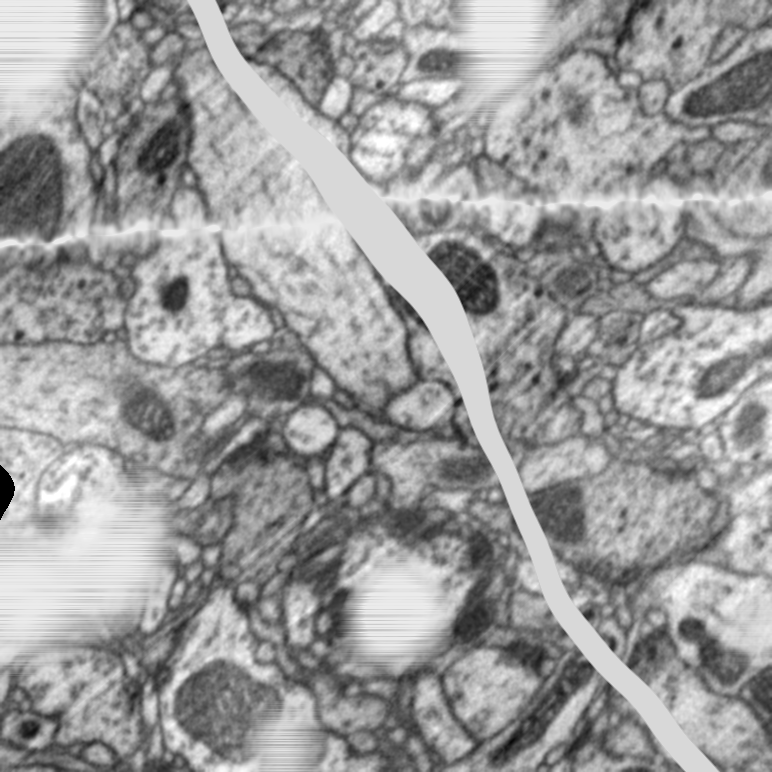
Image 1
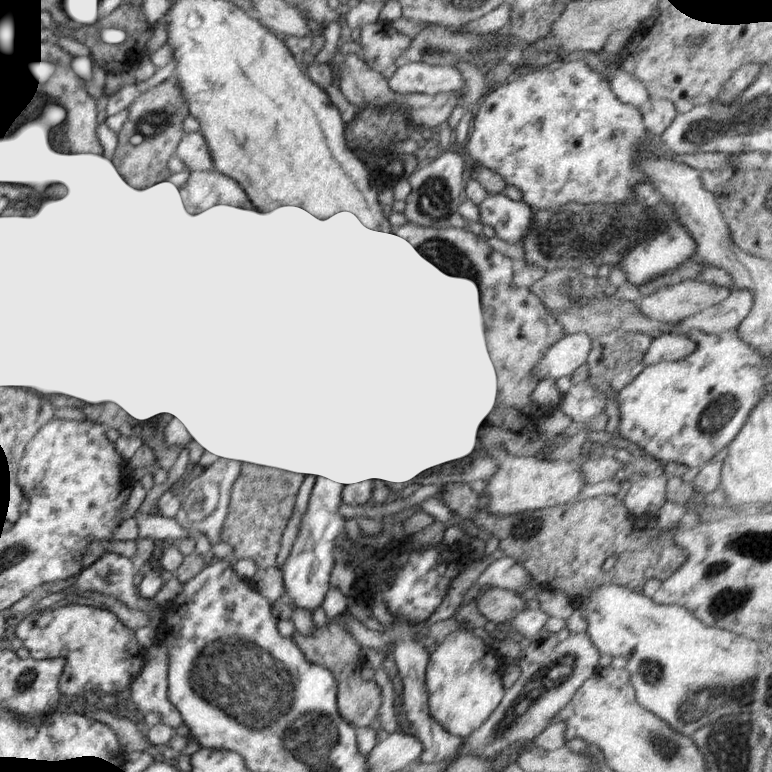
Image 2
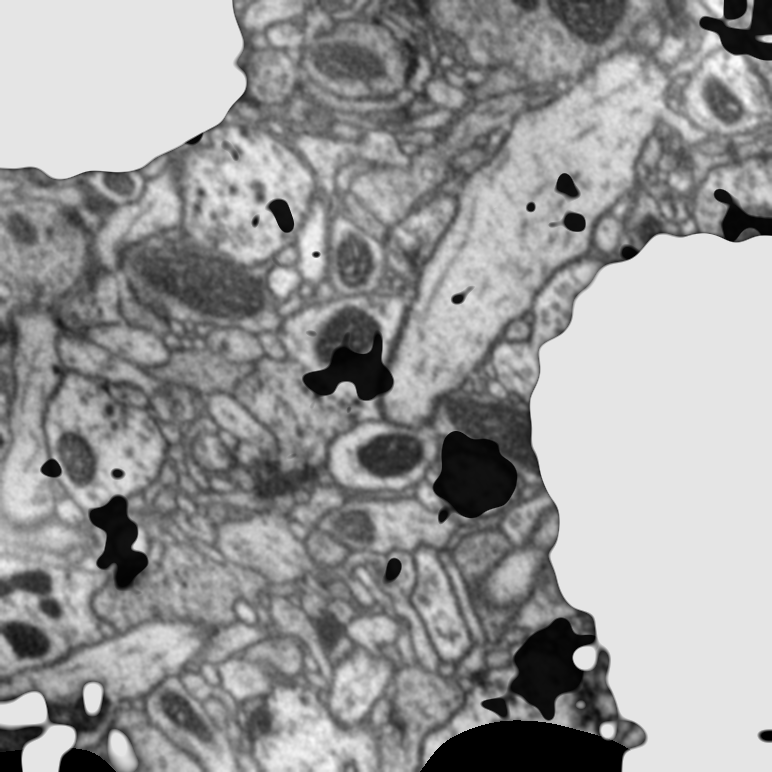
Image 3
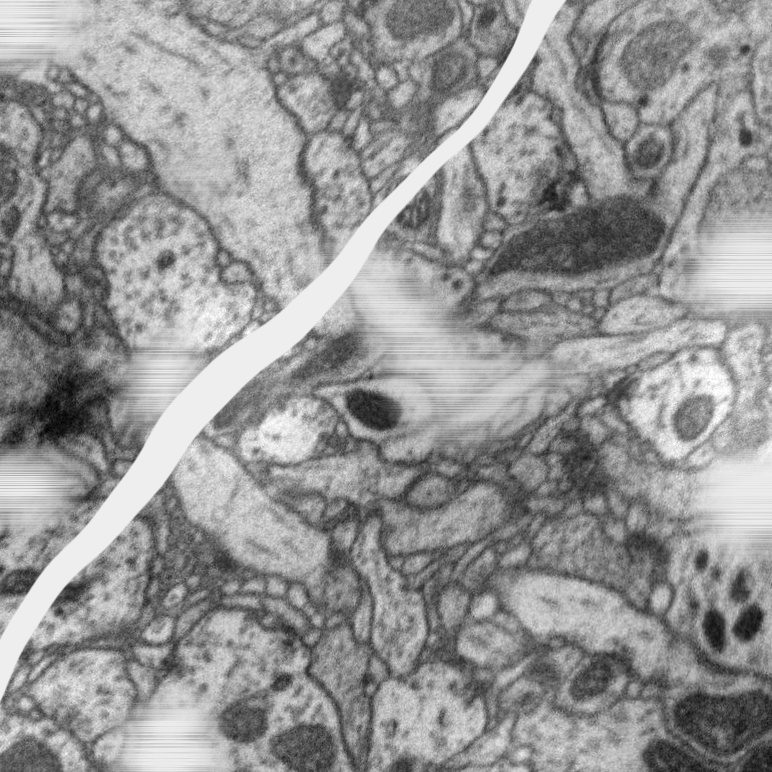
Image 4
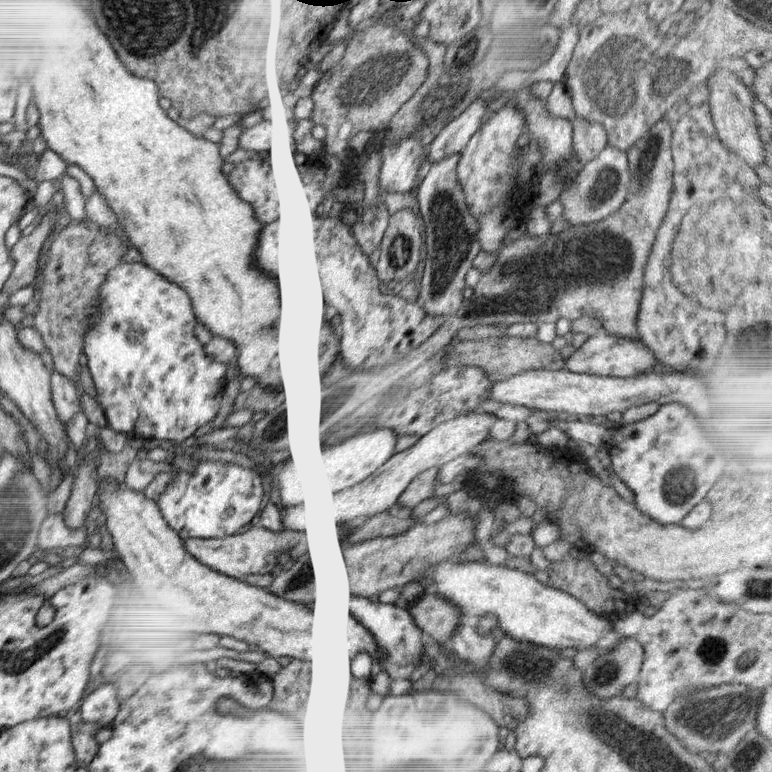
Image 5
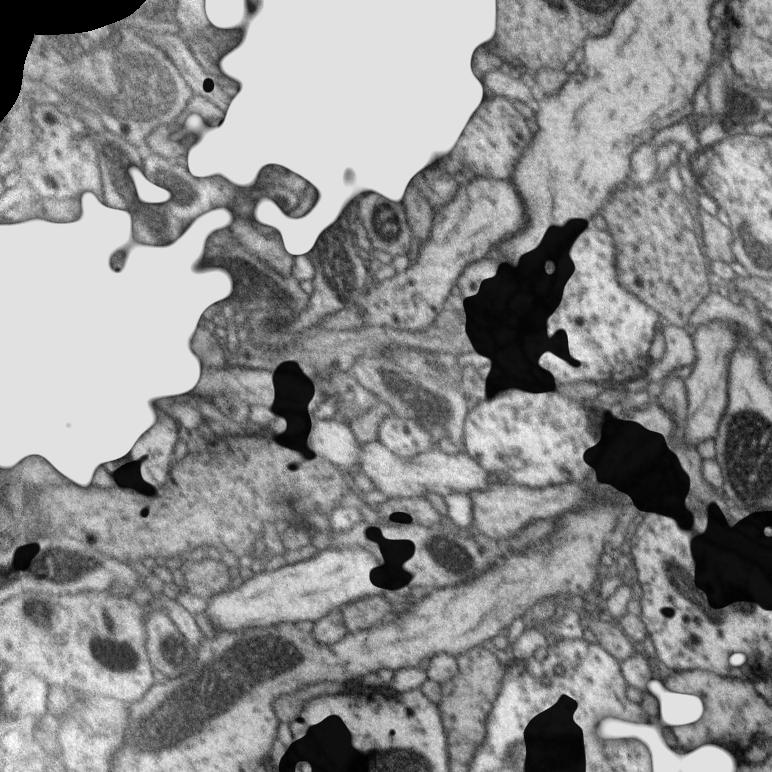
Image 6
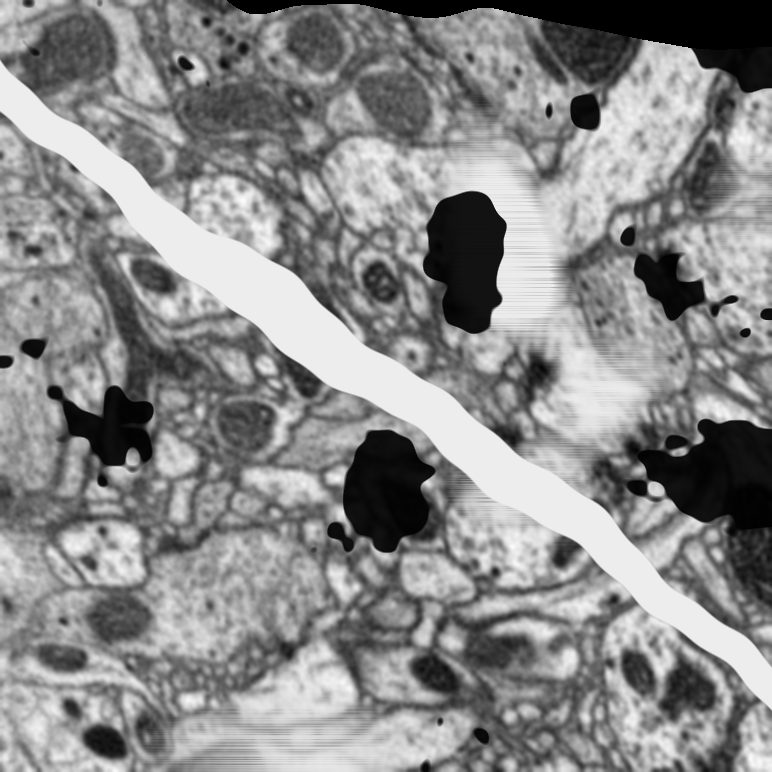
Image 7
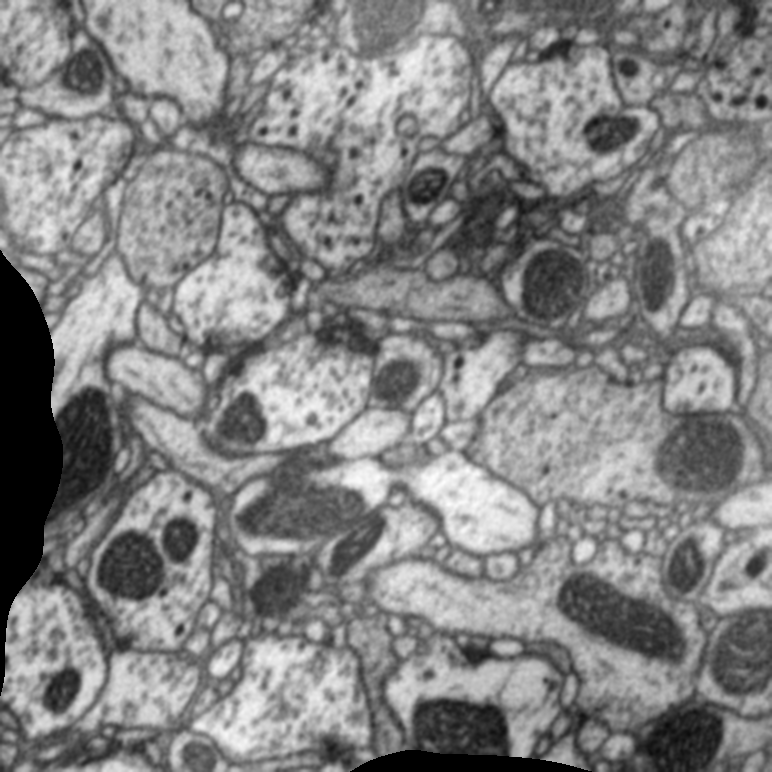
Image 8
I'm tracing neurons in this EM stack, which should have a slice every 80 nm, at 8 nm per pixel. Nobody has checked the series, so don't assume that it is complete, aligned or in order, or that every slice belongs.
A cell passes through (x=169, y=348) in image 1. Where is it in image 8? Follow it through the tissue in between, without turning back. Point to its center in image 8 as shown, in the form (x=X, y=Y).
(x=235, y=296)

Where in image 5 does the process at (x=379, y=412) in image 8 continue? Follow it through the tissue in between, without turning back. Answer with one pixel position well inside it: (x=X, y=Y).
(x=454, y=436)

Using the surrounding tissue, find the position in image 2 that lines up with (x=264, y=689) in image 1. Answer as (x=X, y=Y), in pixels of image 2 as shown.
(x=282, y=666)

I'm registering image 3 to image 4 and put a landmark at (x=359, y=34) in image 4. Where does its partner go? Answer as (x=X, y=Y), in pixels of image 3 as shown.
(x=419, y=87)

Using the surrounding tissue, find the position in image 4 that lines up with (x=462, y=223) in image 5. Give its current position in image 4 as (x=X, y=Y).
(x=486, y=188)

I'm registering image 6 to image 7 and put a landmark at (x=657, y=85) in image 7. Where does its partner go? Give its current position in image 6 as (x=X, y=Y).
(x=660, y=8)

